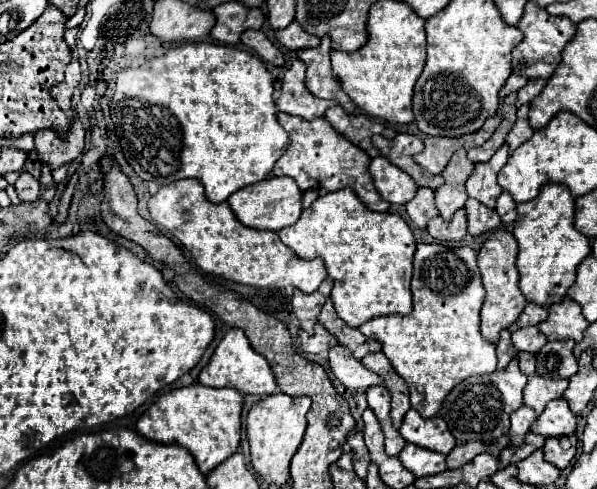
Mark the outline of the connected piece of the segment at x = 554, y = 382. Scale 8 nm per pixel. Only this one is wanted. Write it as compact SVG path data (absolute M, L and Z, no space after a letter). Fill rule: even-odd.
M533 375L529 379L529 383L525 385L523 395L525 395L525 403L529 407L533 407L537 415L541 415L543 409L545 409L545 405L551 399L561 397L565 389L567 389L567 381L565 379L545 379L545 377Z

